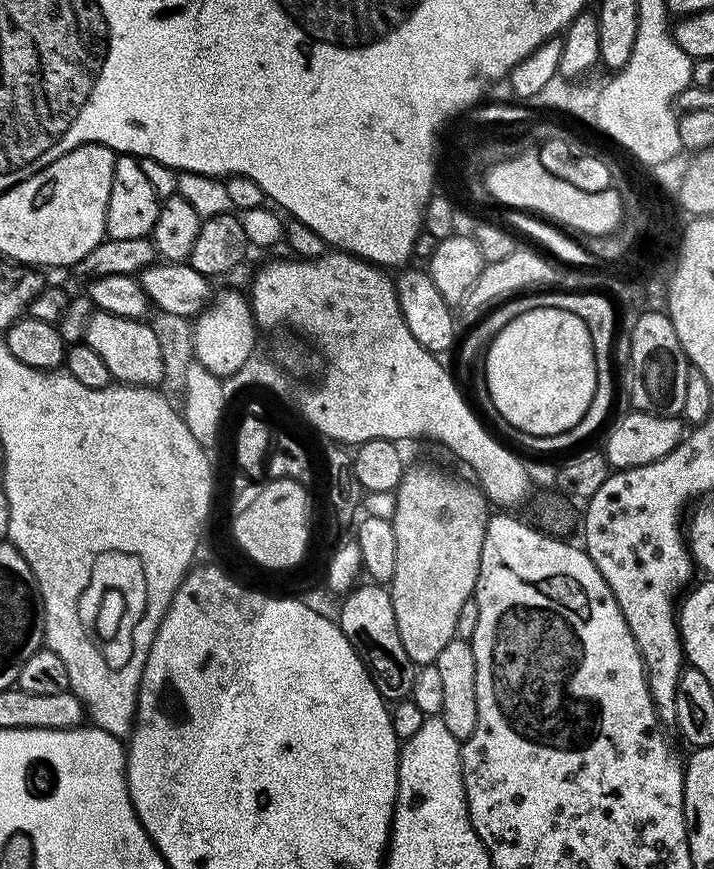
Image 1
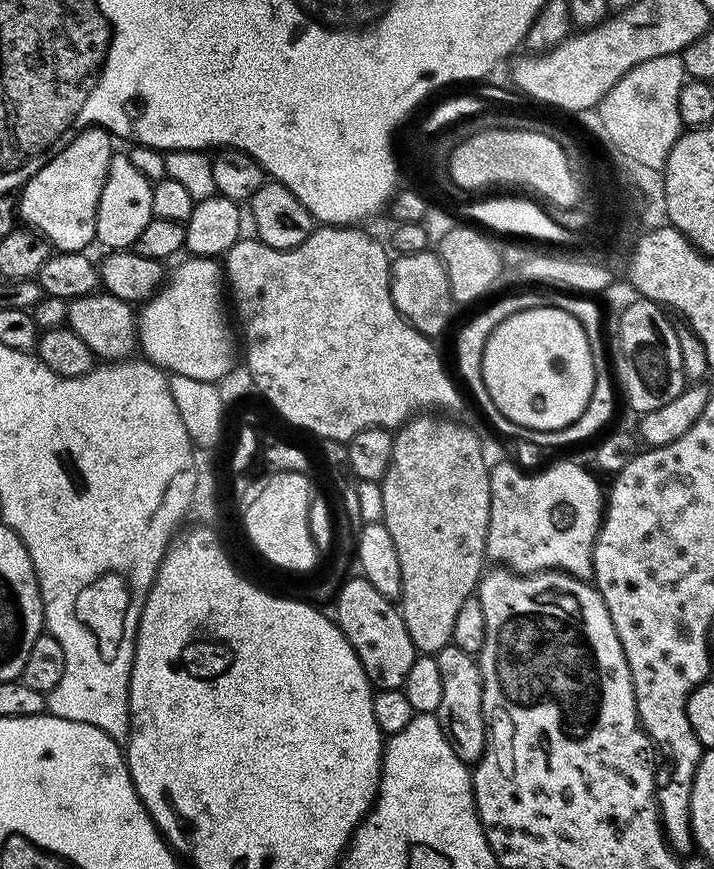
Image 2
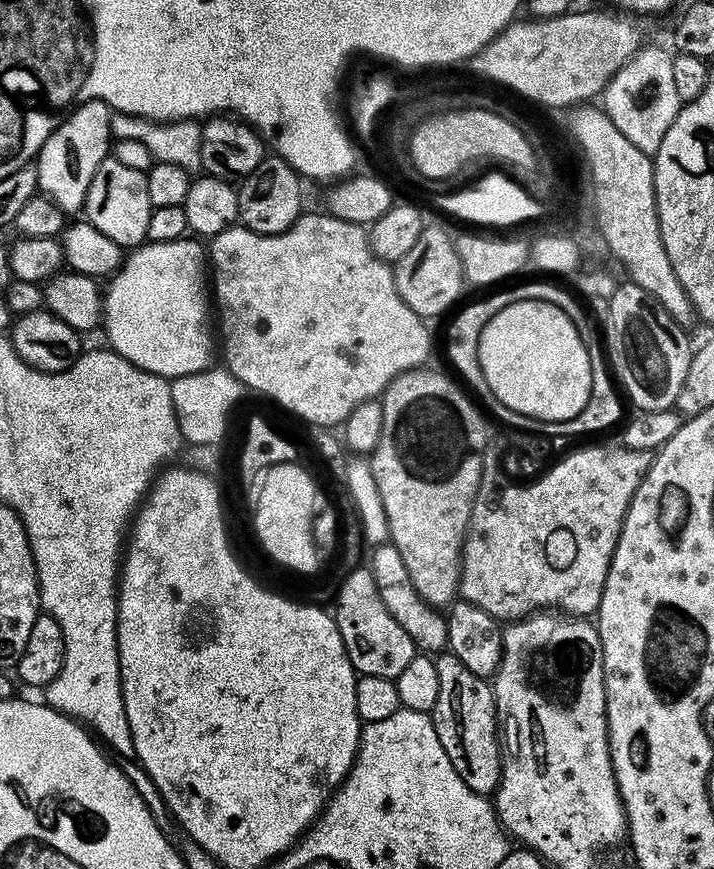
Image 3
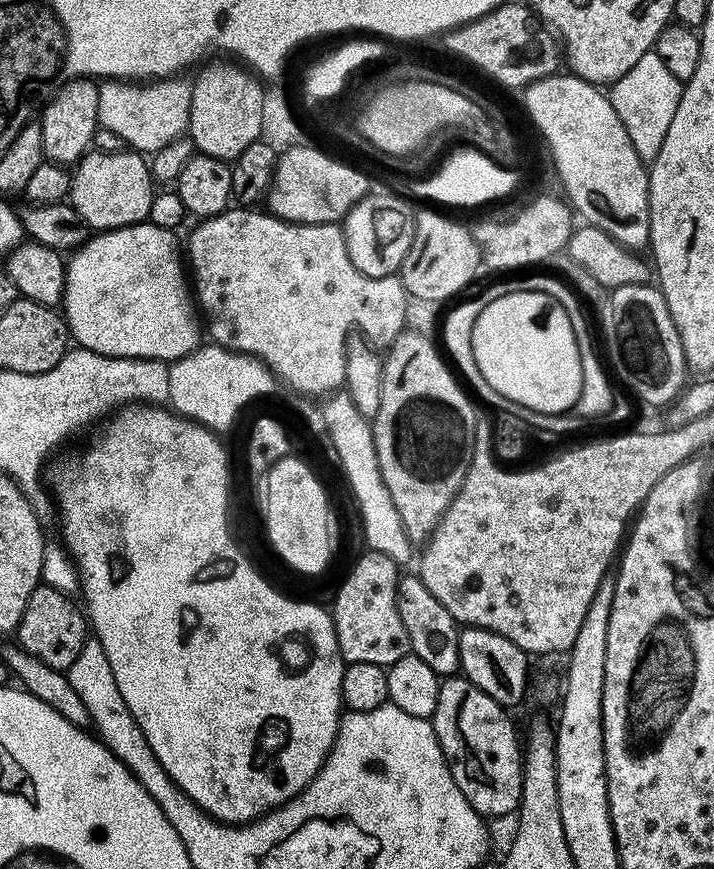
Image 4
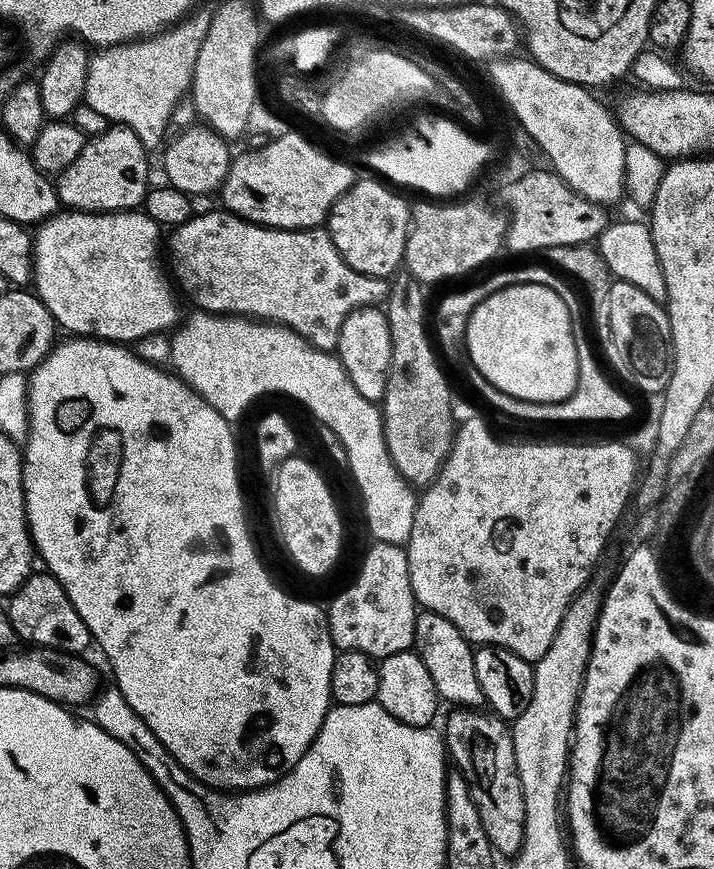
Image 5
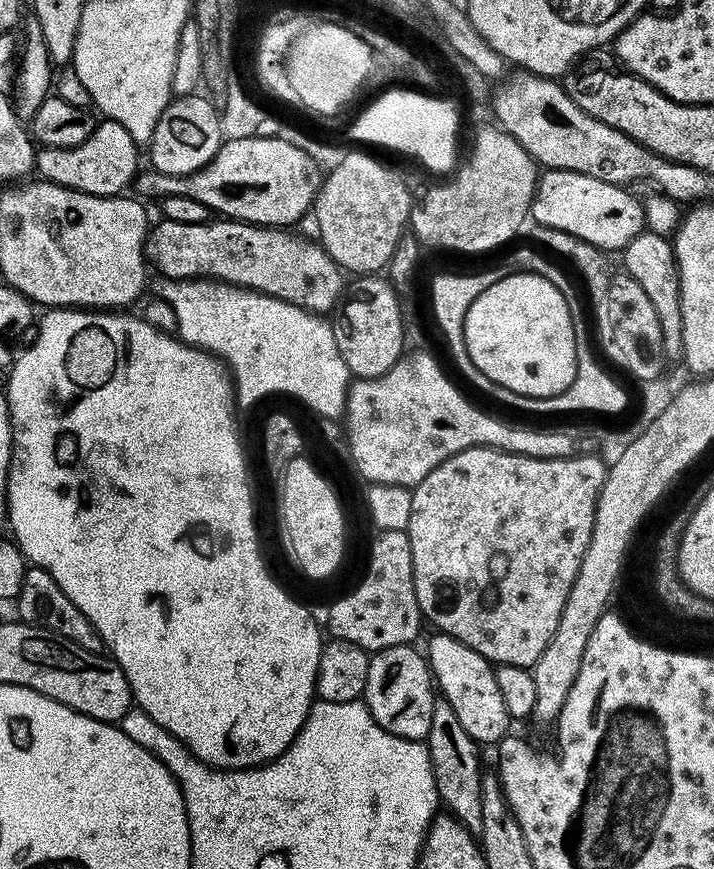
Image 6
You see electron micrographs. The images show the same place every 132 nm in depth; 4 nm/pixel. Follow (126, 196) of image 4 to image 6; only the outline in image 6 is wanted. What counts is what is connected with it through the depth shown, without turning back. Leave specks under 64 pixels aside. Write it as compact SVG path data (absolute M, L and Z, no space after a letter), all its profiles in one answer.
M104 118L97 123L84 144L73 148L41 147L36 153L35 171L45 180L63 188L73 188L95 196L118 196L133 183L138 175L141 149L130 138L126 126Z

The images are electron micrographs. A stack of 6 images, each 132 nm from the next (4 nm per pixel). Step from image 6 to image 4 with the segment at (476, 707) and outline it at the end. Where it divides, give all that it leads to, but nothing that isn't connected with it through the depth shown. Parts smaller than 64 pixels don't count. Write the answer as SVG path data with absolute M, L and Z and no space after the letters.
M416 574L401 575L400 582L396 585L396 601L398 614L402 614L402 626L406 626L411 655L422 658L422 662L426 662L426 666L430 666L430 670L434 670L436 676L447 678L457 675L461 671L459 660L461 629L450 614L450 610L446 610L446 606L442 606L442 602L438 602L438 598L430 594L430 590L426 590L426 586Z

